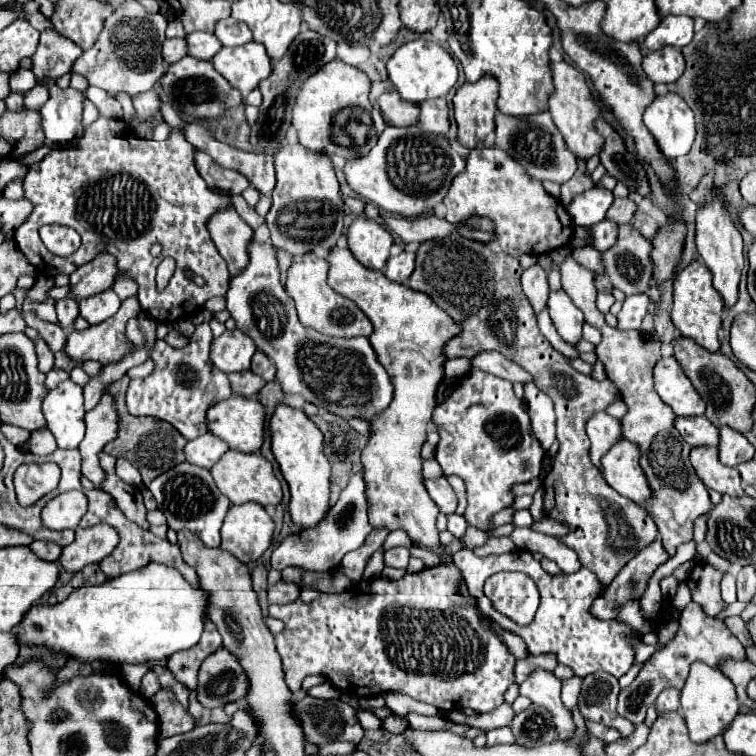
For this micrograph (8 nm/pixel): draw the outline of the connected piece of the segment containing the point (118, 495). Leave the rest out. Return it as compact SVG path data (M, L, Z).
M100 451L100 465L106 471L106 481L104 481L102 489L114 497L116 505L120 507L120 511L132 523L140 525L142 529L148 529L150 525L146 521L146 507L142 503L140 489L124 483L122 479L118 479L116 473L114 473L114 463L116 463L116 459L112 455L108 455L106 451Z

